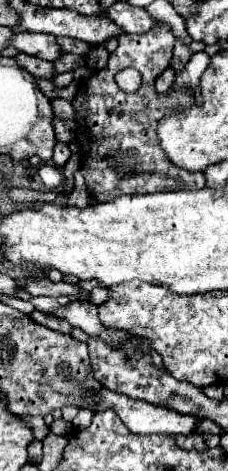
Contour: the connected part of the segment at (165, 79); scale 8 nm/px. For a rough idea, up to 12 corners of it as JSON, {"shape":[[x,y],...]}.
{"shape":[[171,67],[157,77],[155,91],[167,93],[173,83]]}

